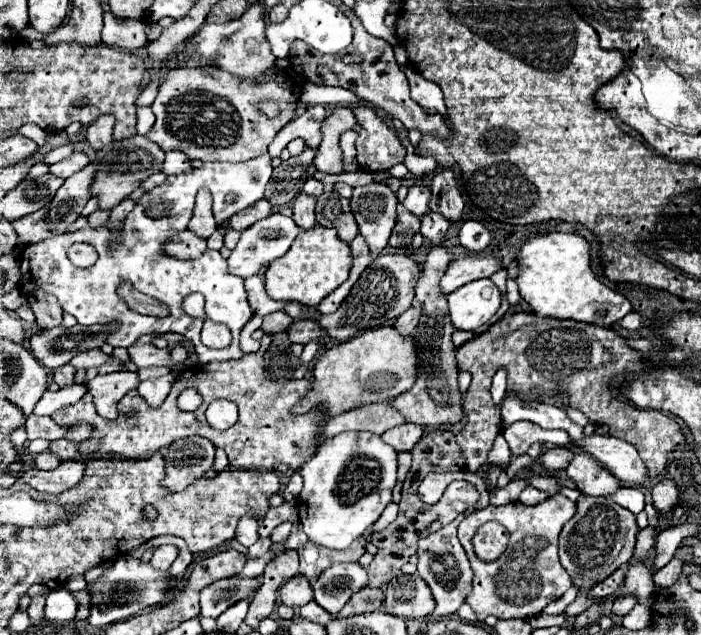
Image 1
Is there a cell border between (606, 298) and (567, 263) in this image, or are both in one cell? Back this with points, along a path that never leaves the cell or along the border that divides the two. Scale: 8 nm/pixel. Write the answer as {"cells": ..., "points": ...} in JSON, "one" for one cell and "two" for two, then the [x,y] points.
{"cells":"one","points":[[601,298]]}

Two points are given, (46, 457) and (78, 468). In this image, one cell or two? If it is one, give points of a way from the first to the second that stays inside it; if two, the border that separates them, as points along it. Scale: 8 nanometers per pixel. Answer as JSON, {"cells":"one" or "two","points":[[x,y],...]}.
{"cells":"two","points":[[31,465],[41,470],[52,470],[56,469],[56,467],[60,465],[61,461]]}

